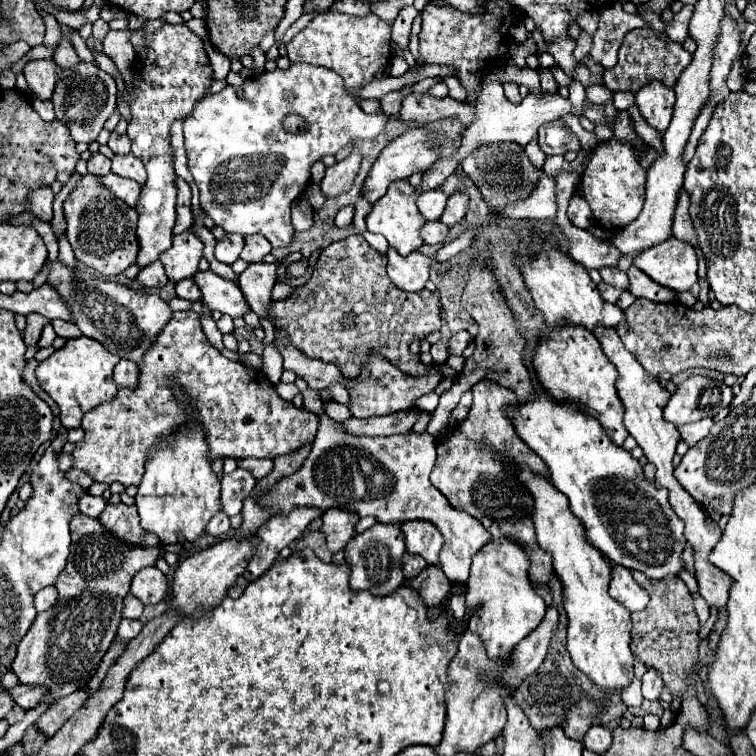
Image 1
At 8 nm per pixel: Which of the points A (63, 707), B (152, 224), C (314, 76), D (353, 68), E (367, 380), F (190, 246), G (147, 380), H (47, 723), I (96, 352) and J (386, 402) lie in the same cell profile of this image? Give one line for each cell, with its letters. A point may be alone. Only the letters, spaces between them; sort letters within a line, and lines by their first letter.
A H
B
C
D
E J
F
G
I

